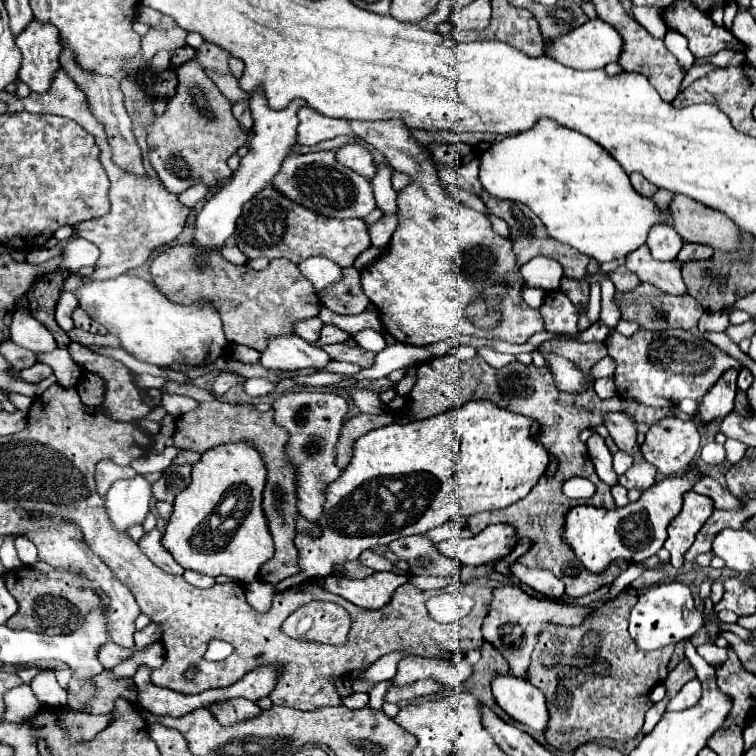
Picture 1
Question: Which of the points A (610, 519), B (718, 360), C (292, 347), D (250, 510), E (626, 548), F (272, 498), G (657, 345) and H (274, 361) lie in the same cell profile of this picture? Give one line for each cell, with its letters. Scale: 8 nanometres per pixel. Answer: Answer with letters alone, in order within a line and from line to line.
A E
B G
C H
D
F

